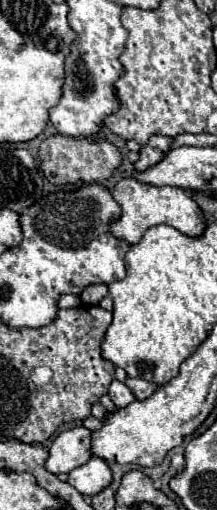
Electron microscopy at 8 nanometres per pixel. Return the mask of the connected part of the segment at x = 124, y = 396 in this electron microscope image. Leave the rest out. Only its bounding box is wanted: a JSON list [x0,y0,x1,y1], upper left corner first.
[110,380,136,408]

